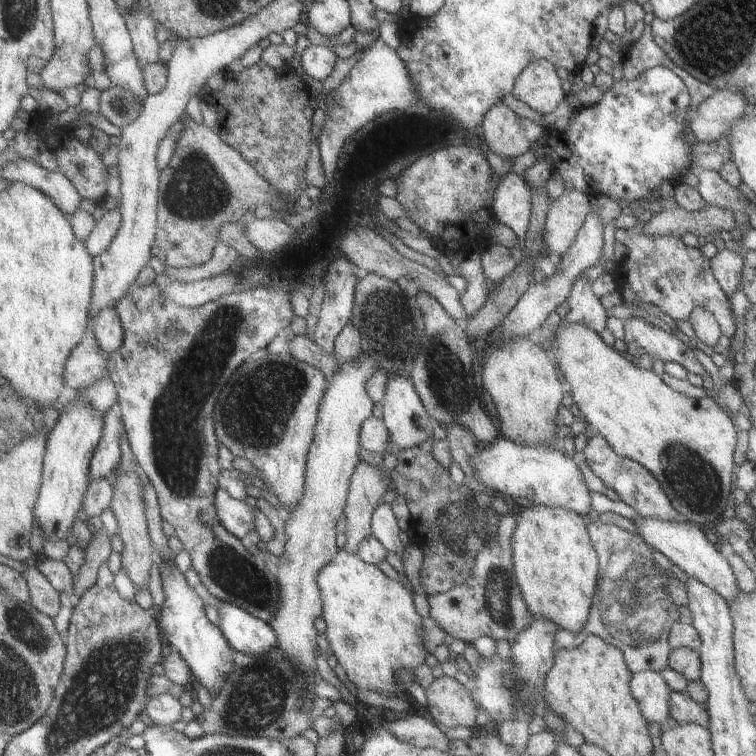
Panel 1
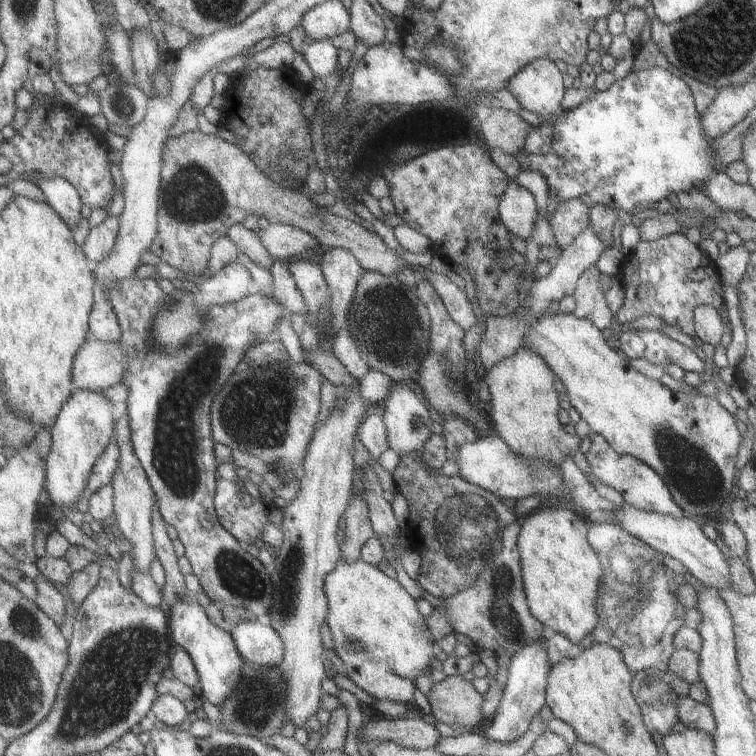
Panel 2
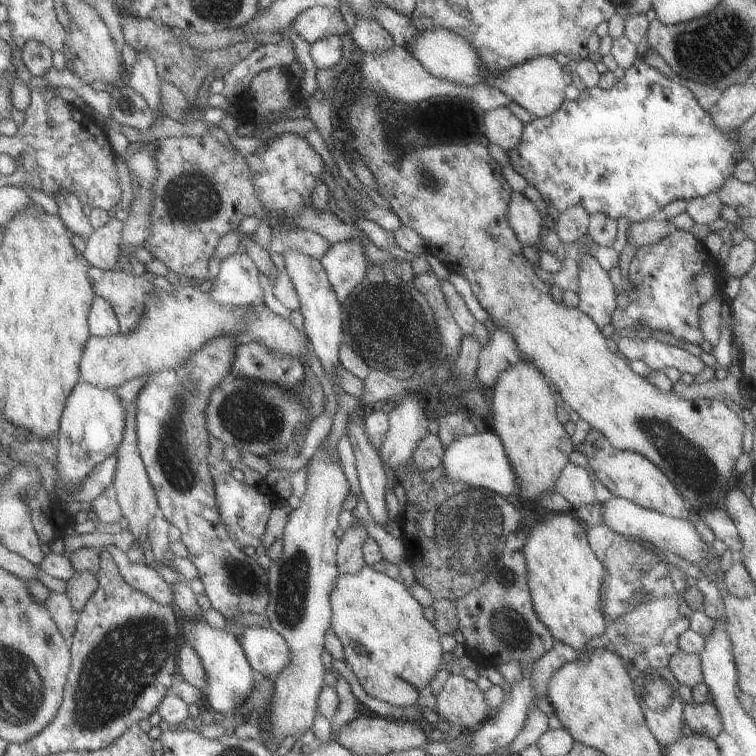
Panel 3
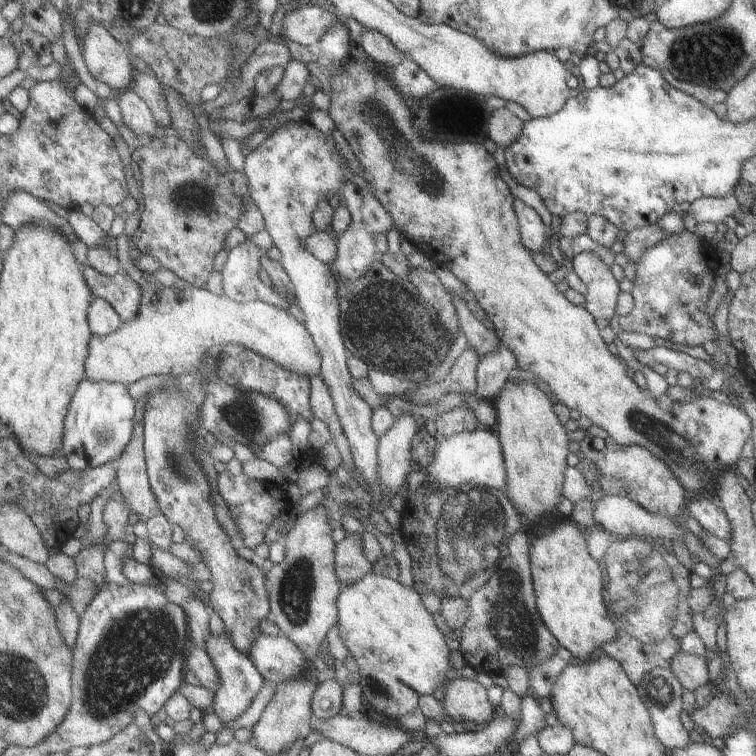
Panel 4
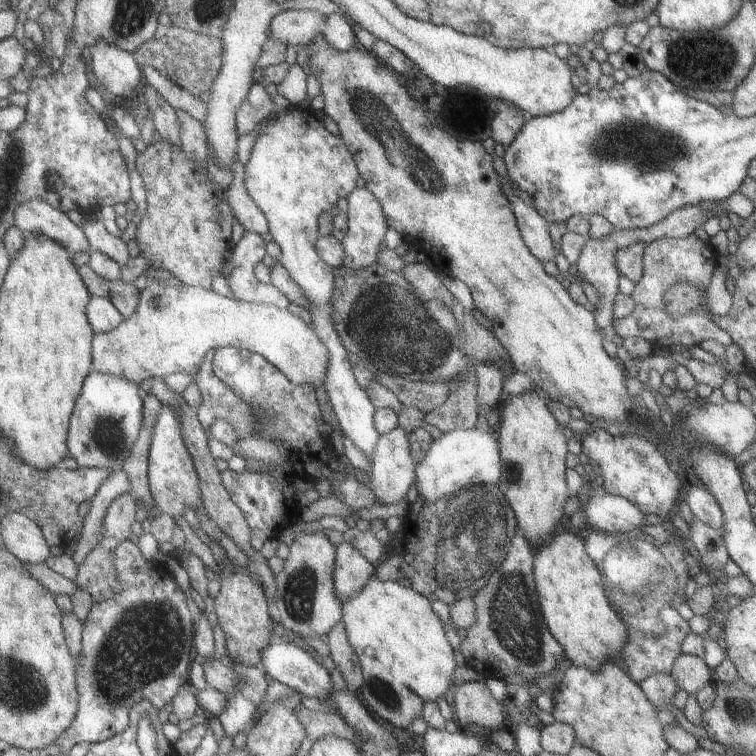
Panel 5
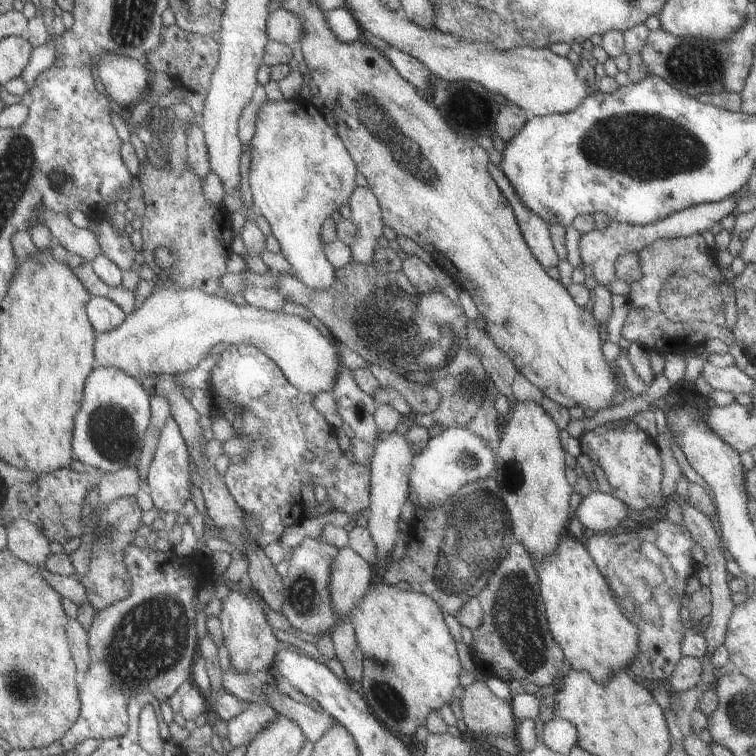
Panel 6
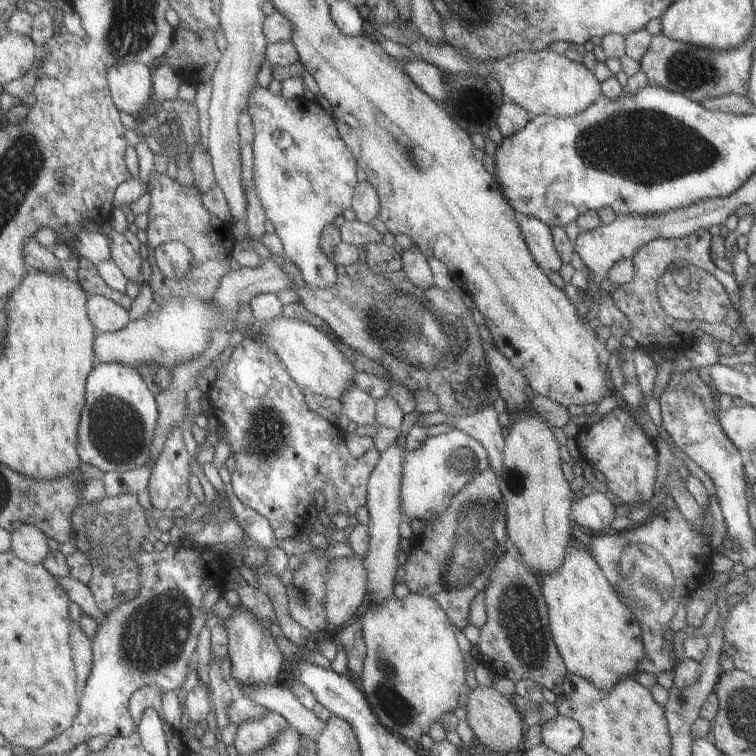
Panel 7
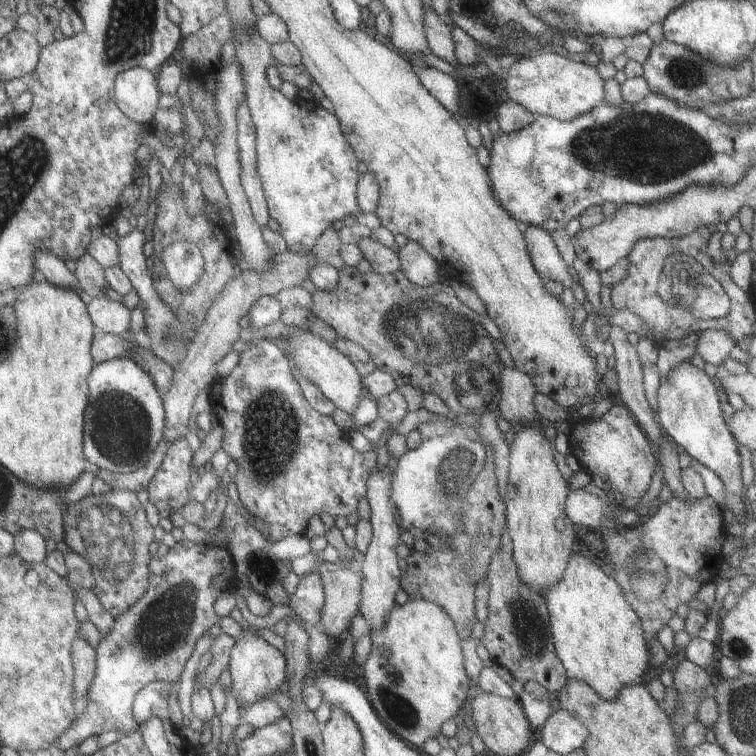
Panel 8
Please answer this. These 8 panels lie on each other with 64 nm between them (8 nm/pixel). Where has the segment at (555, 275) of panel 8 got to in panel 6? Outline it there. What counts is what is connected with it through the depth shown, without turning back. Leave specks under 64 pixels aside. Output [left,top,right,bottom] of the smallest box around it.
[487,161,559,269]

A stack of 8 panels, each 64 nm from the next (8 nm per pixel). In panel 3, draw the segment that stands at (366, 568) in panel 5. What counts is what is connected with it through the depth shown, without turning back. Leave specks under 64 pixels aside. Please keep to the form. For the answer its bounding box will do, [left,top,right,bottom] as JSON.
[338,511,370,573]

